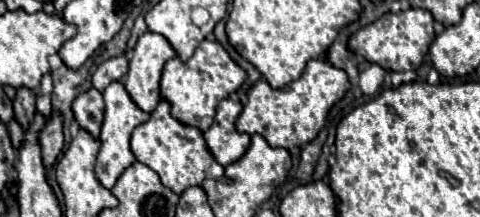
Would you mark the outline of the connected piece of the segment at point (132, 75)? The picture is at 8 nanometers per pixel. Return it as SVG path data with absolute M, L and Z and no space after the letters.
M146 32L138 38L134 54L130 58L130 70L122 84L128 90L134 104L152 114L160 102L160 74L168 60L176 56L174 48L160 34Z

